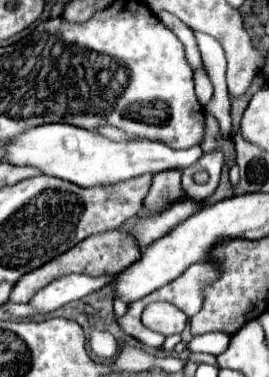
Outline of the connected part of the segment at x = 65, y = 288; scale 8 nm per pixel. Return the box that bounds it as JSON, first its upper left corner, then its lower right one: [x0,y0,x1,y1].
[31,274,113,314]

